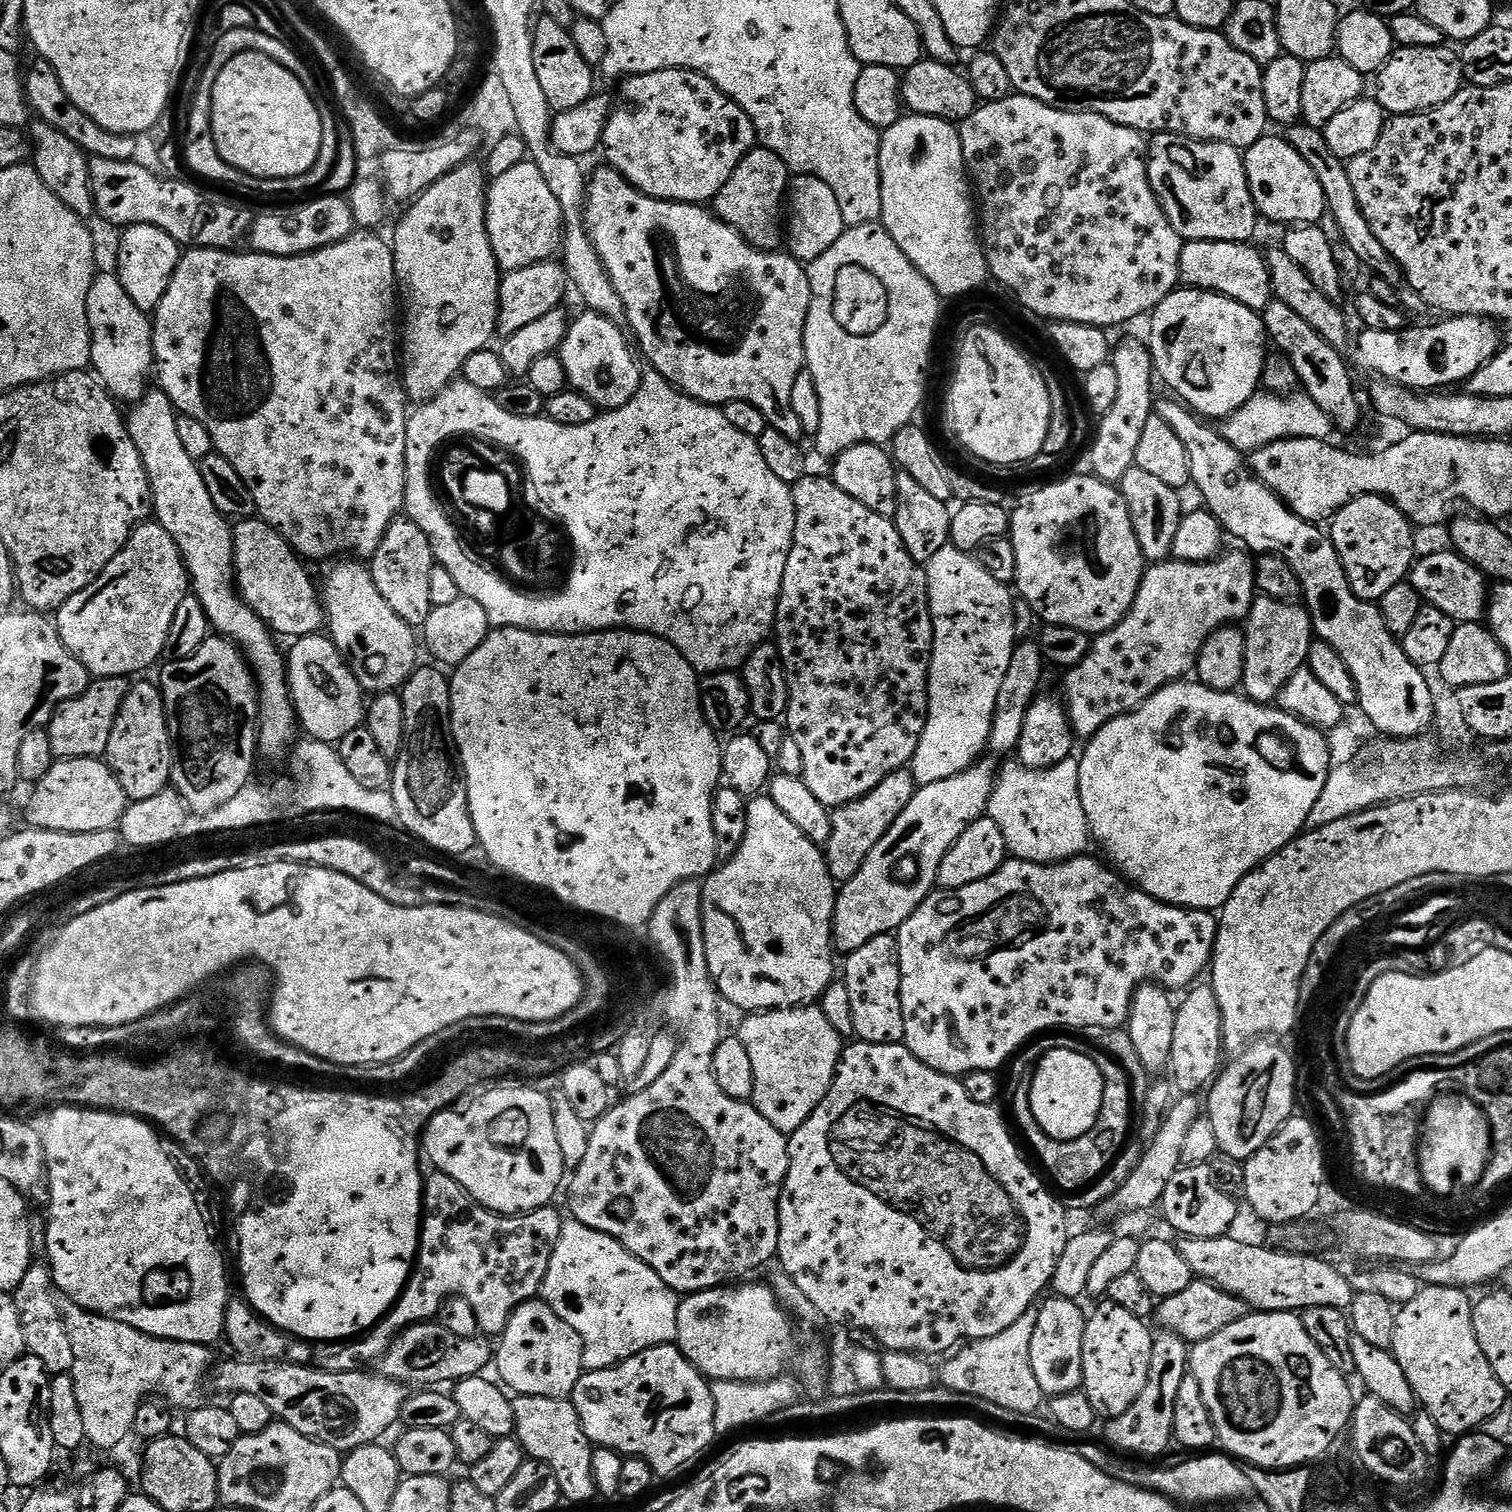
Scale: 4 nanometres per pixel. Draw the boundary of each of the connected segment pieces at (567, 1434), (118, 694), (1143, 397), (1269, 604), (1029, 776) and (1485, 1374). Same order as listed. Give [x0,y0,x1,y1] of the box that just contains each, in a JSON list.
[[512,1396,597,1503],[46,676,129,760],[1090,339,1154,485],[1242,595,1314,704],[987,758,1090,864],[1391,1286,1510,1438]]

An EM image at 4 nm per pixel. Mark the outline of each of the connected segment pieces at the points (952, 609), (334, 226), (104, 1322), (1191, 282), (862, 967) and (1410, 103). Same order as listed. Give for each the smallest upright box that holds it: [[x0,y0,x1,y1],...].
[[910,546,1018,786],[250,194,354,256],[63,1303,214,1450],[1180,240,1272,313],[842,935,906,1044],[1374,46,1465,116]]

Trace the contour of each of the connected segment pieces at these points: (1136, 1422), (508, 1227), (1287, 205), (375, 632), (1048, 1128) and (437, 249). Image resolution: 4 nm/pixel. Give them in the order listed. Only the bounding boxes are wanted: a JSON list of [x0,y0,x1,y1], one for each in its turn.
[[1104,1330,1190,1458],[224,1171,562,1366],[1243,134,1325,226],[322,558,418,693],[1030,1047,1104,1140],[390,162,502,406]]

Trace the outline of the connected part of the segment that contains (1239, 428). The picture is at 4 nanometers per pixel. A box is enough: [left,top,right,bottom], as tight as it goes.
[1218,392,1334,454]

